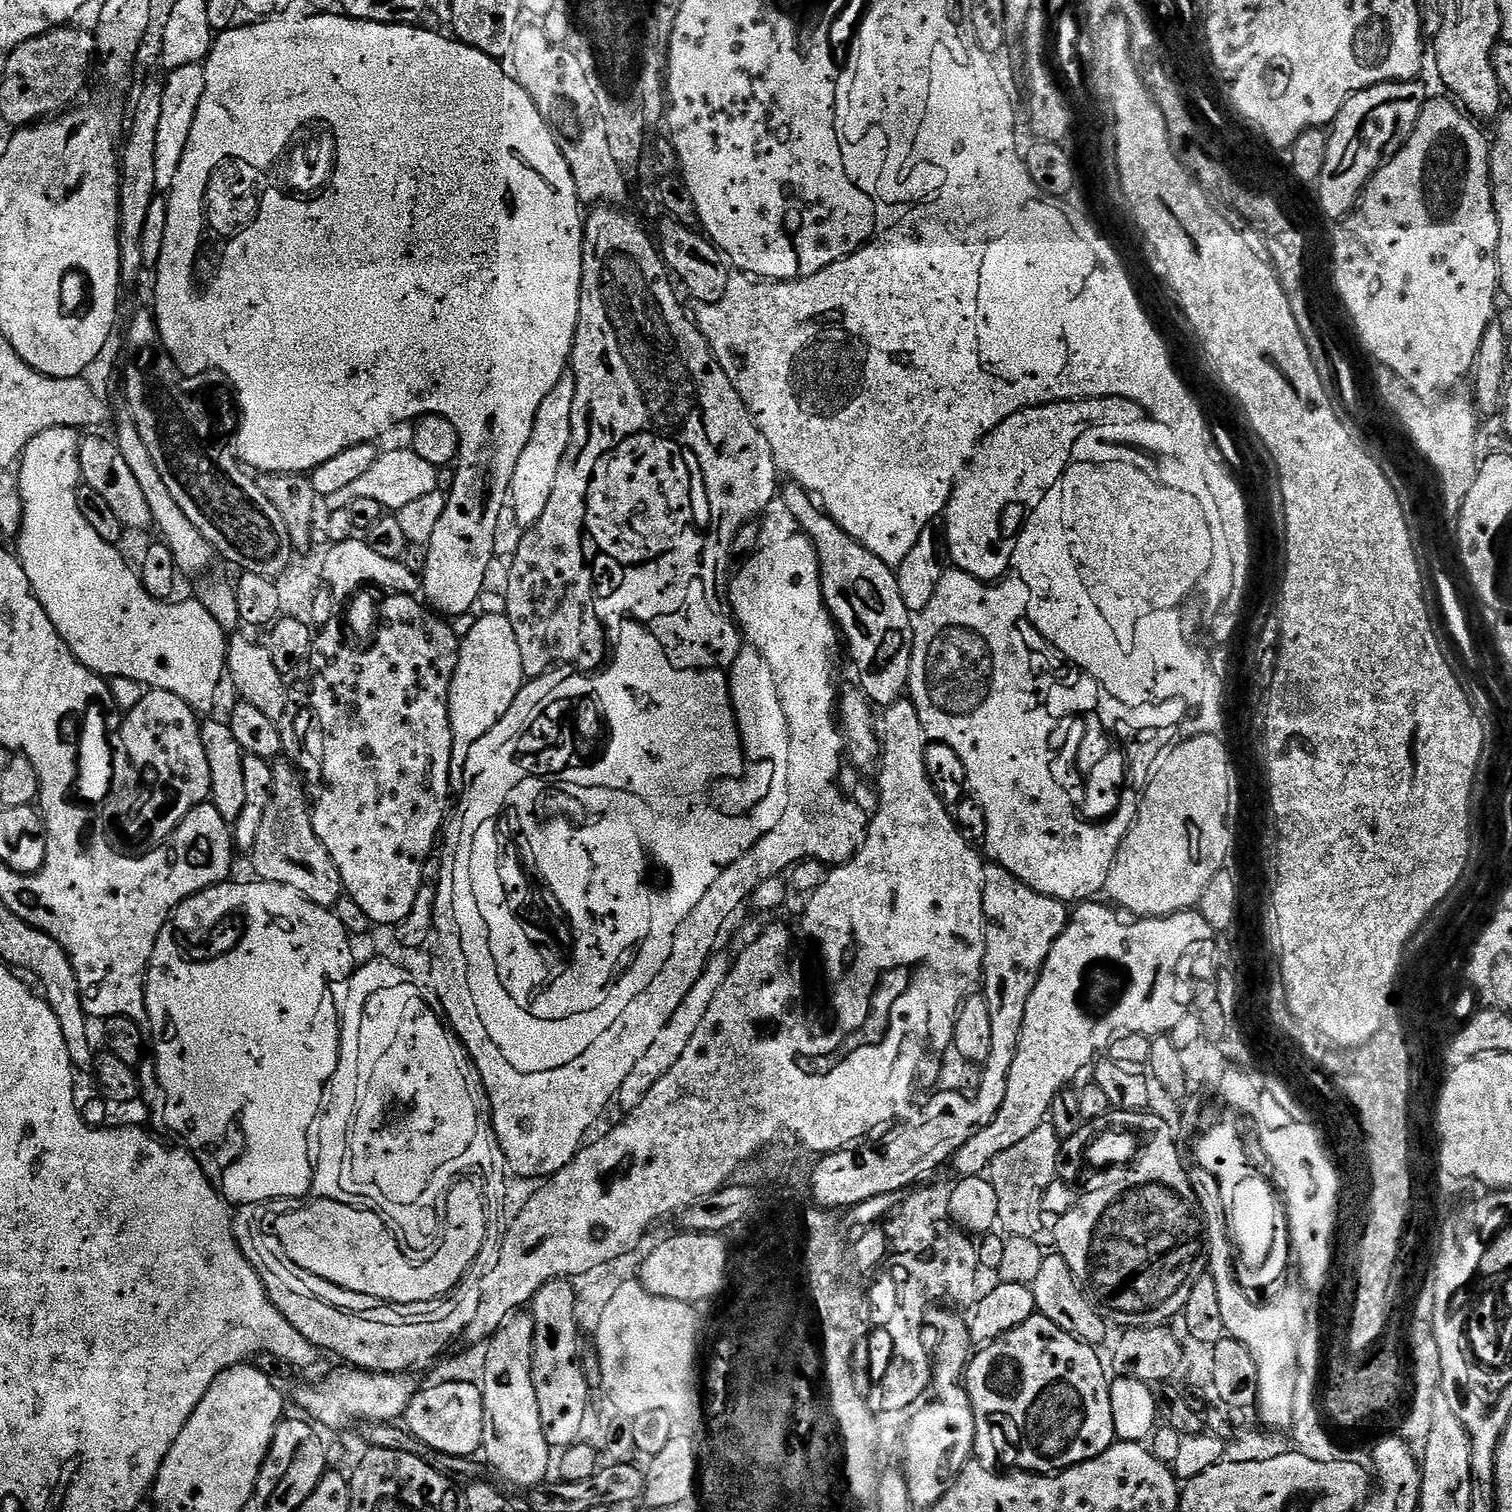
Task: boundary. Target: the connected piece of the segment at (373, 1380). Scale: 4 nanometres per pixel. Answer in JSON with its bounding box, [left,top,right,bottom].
[296,1366,418,1429]

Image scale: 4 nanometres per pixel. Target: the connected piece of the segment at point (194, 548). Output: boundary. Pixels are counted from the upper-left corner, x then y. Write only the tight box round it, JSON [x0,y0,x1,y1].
[114,414,214,576]

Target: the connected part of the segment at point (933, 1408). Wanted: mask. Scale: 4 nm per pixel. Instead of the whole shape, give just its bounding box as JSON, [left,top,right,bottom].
[902,1386,976,1506]

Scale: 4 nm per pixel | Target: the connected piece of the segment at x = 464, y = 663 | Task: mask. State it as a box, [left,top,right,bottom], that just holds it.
[448,615,526,790]

